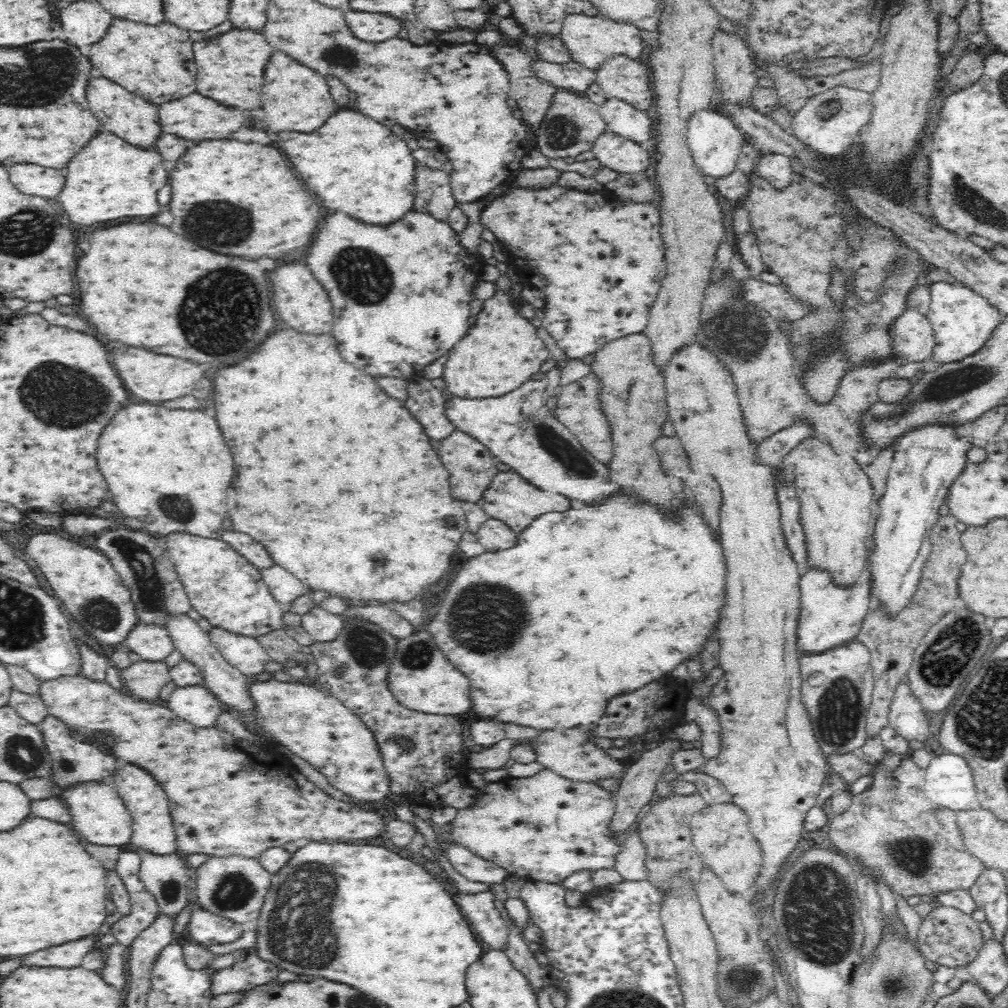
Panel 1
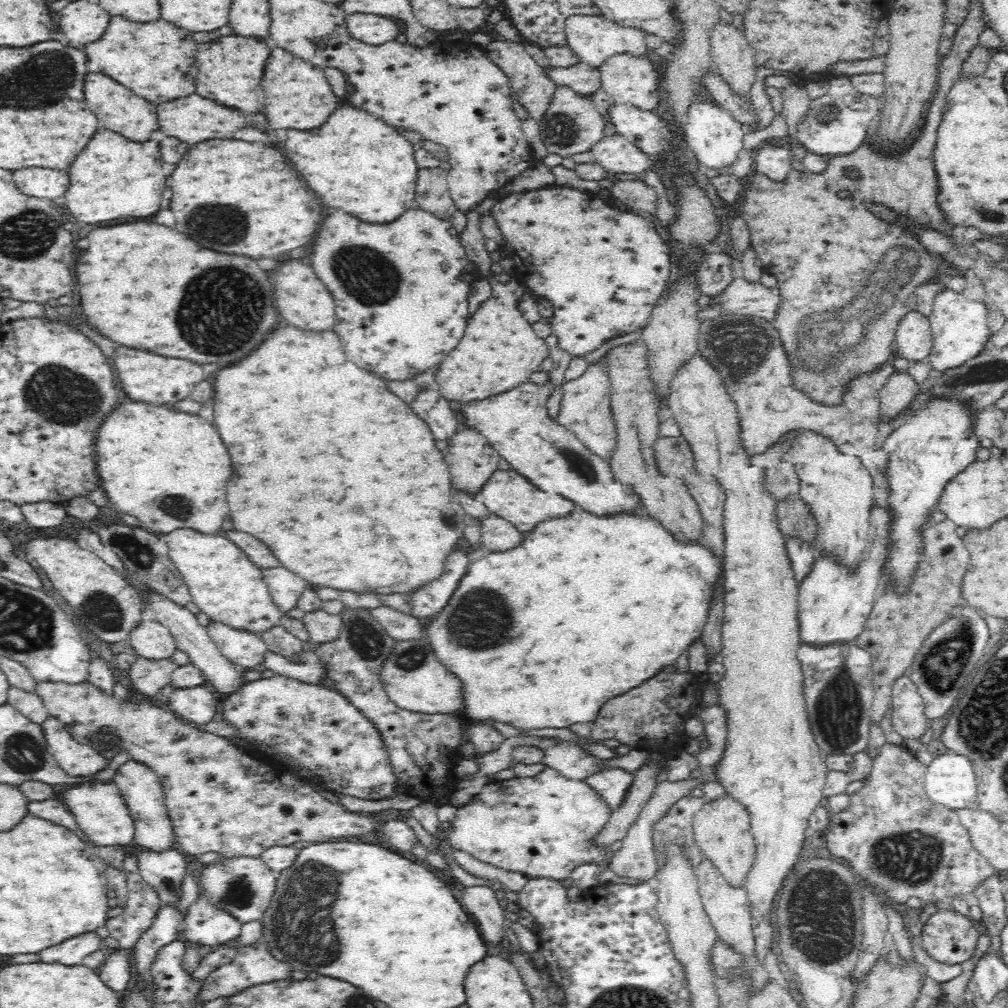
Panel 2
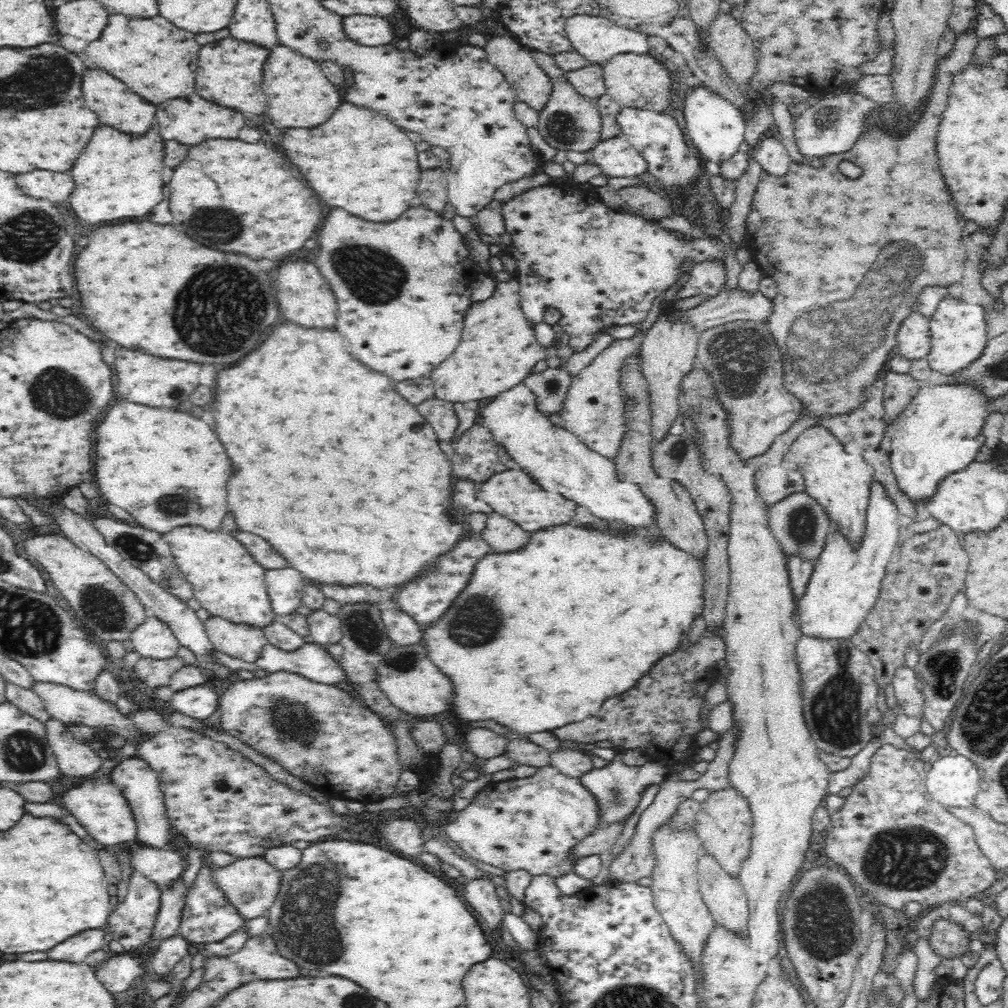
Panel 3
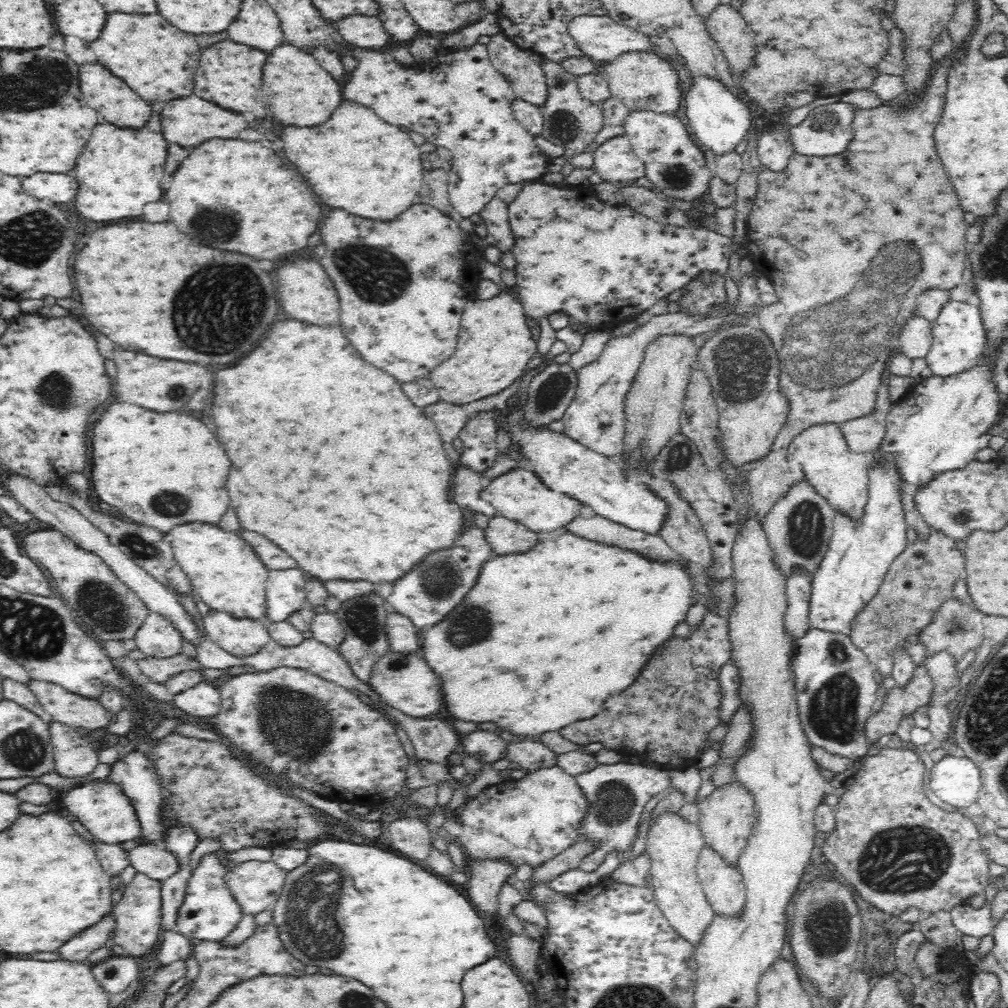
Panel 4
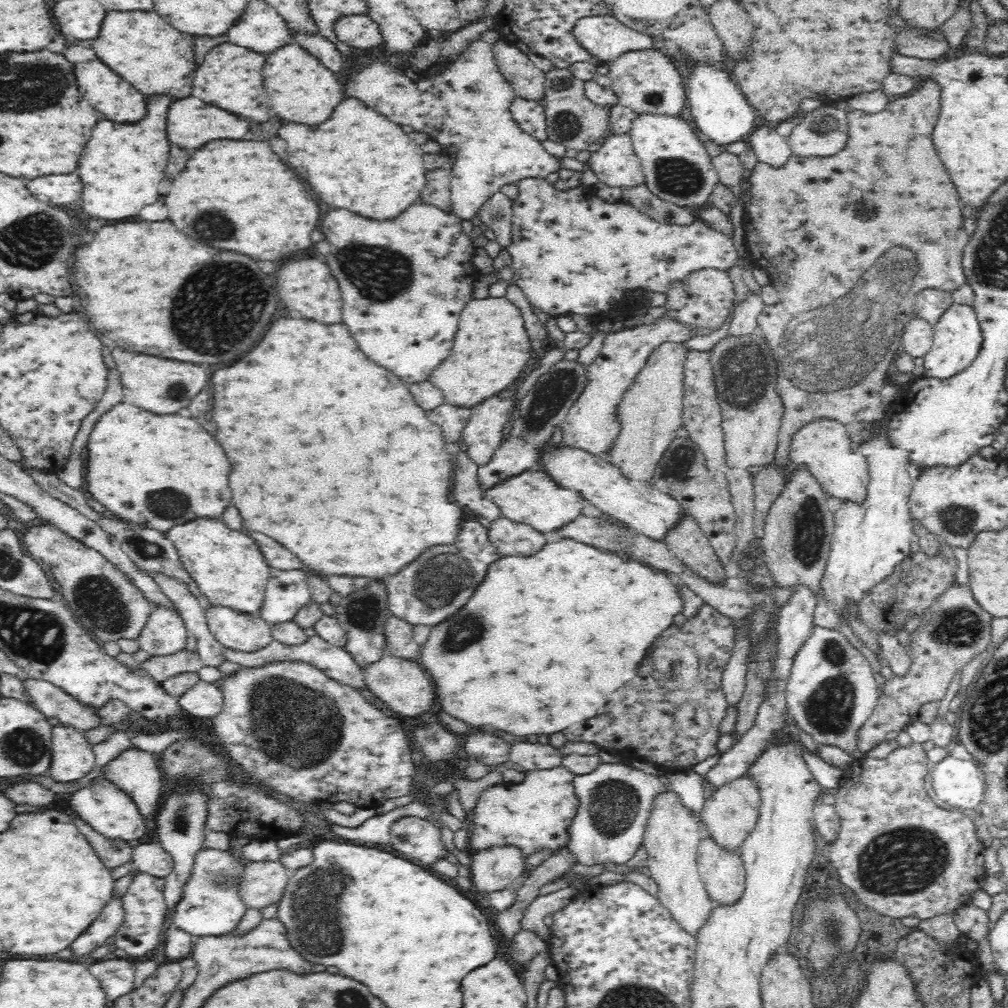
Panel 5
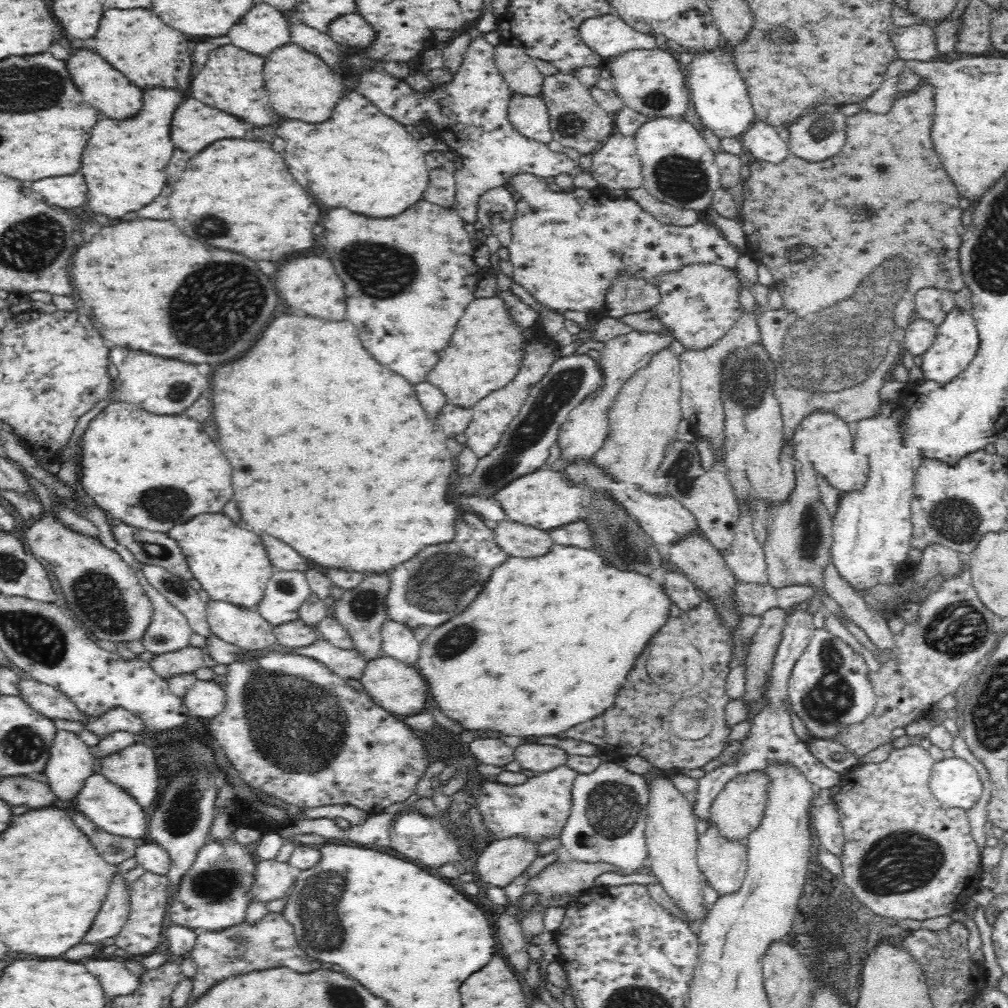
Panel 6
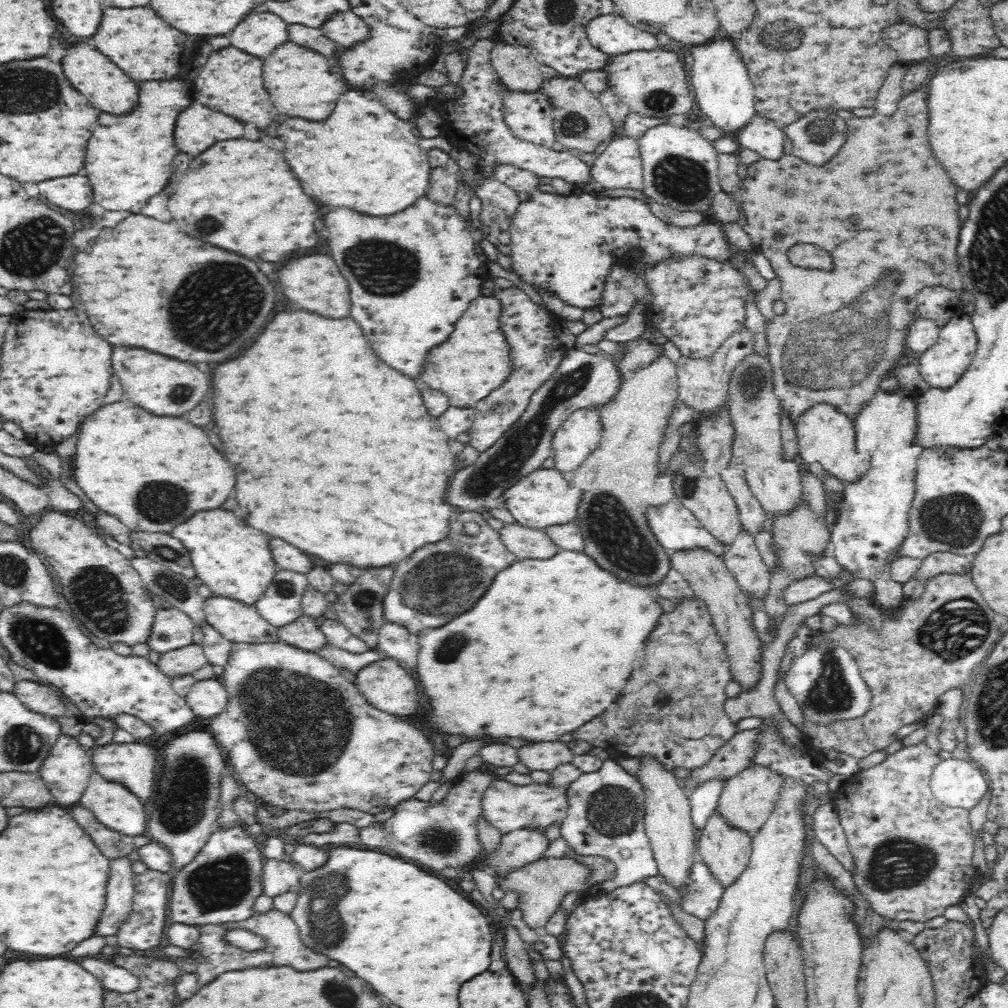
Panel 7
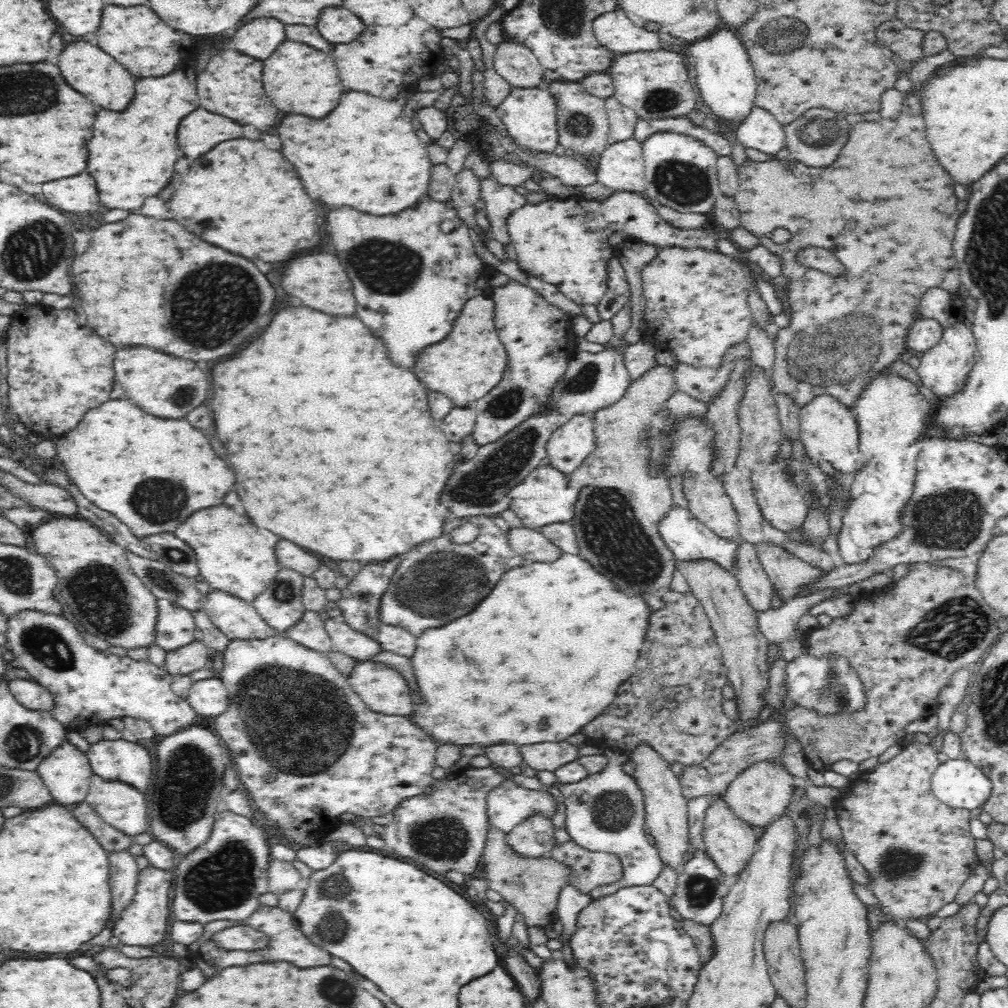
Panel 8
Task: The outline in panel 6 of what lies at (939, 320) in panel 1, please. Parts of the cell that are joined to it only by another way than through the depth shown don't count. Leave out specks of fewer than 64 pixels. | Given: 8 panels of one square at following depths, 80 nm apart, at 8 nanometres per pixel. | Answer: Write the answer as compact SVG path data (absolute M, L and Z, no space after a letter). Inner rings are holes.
M954 307L946 313L943 321L937 326L937 335L933 345L921 355L921 370L924 378L938 383L950 382L955 376L964 372L975 359L980 346L980 335L972 312Z

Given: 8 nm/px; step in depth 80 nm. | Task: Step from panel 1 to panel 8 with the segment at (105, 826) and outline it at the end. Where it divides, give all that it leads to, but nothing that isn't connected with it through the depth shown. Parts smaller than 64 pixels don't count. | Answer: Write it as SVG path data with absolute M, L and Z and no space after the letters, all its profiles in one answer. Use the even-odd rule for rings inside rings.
M93 774L83 801L106 824L128 836L134 837L149 830L146 797L134 786L120 781L107 781Z

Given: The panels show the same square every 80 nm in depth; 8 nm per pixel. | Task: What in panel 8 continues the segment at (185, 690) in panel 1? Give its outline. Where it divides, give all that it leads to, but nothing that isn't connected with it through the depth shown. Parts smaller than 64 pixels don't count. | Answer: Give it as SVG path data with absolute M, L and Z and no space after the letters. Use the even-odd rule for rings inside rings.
M216 677L194 682L186 699L200 716L218 716L226 712L229 706L229 692Z

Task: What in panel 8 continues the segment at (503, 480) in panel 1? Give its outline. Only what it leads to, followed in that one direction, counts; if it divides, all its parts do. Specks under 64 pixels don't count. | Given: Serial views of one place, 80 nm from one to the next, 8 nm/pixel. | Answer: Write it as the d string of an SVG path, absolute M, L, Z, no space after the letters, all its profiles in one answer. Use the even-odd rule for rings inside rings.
M550 465L535 468L520 484L507 492L510 498L509 509L515 512L522 526L528 529L542 529L550 524L569 523L575 515L575 506L579 498L579 488L571 487L567 474Z

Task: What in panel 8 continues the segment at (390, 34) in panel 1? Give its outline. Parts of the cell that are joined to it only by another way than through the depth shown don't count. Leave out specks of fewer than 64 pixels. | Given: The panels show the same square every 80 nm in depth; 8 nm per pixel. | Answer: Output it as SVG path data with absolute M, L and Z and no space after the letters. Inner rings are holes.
M344 7L326 8L315 26L326 40L341 47L358 40L366 30L360 18Z

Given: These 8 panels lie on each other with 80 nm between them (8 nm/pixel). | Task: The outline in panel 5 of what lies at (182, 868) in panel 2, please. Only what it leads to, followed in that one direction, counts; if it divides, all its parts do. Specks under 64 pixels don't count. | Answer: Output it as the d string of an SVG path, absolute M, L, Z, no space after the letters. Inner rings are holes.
M142 843L132 849L131 854L134 869L160 879L172 873L174 861L159 843Z

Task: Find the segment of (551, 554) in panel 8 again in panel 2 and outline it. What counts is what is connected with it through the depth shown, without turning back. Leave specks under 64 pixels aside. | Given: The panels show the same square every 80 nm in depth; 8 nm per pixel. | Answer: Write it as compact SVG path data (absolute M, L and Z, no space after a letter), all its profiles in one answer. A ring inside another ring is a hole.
M490 514L480 524L481 541L487 552L505 551L521 543L523 532L503 518Z

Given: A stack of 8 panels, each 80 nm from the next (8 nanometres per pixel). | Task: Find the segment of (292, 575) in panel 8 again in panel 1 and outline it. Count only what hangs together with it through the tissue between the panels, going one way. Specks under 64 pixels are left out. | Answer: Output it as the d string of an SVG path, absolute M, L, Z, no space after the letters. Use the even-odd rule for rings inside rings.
M276 564L259 569L259 571L261 579L264 584L267 584L272 596L285 608L299 596L311 592L298 578L294 578L288 570L284 570Z

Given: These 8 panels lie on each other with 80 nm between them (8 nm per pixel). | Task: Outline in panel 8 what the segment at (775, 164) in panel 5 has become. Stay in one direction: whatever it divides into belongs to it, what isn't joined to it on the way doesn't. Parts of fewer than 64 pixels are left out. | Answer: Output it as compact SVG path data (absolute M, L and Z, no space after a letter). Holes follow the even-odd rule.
M756 106L735 131L744 148L754 148L774 157L785 147L783 126L768 111Z

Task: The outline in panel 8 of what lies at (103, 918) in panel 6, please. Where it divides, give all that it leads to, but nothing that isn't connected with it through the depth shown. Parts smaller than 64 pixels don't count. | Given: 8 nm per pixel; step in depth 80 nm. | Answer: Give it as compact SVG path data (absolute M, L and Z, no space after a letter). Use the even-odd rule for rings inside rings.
M128 850L112 852L110 854L110 916L106 919L108 930L113 930L118 918L133 904L136 886L138 885L138 874L135 858Z

